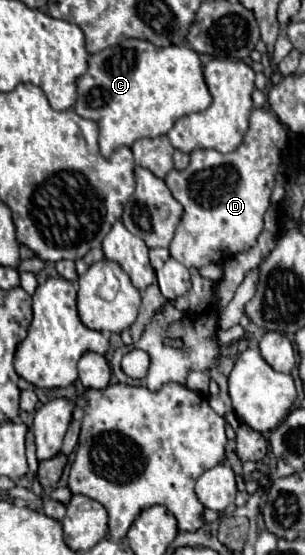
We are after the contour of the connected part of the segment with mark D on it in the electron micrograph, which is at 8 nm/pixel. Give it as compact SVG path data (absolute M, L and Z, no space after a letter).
M268 108L254 110L250 116L248 132L234 152L220 154L216 150L194 150L190 154L190 164L186 170L172 170L164 178L172 196L184 206L184 214L170 242L170 254L178 262L182 262L186 268L202 268L210 262L224 264L228 256L250 250L258 242L258 236L262 232L262 216L270 206L274 174L278 172L282 162L282 150L278 146L284 146L286 138L288 130L276 120L272 112L268 112Z

